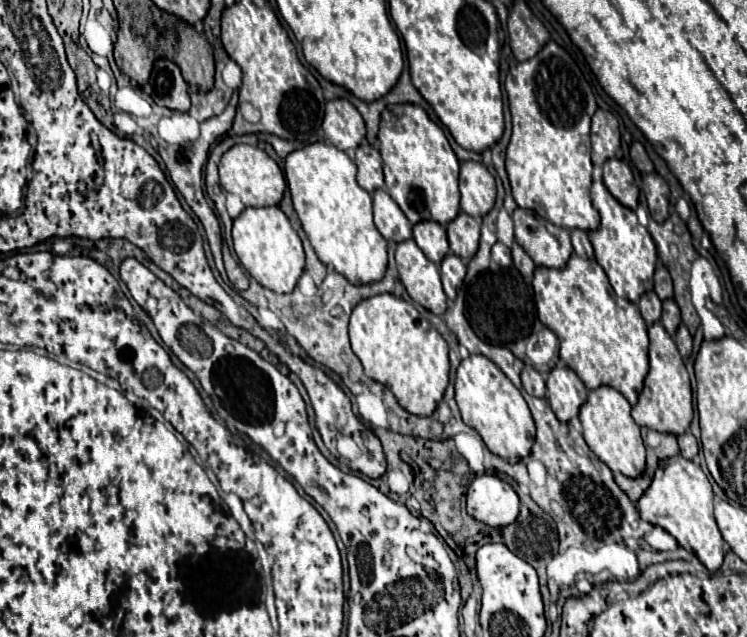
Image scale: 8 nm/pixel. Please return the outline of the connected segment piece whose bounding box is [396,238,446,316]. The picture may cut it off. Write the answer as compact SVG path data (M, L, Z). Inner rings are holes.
M404 240L396 246L396 264L400 280L412 300L440 316L446 312L446 294L442 290L438 266L424 256L416 242Z

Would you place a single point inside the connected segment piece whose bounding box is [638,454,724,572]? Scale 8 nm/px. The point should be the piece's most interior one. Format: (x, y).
(679, 499)

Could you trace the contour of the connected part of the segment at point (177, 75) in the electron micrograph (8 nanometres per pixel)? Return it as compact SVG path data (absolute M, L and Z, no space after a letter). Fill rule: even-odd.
M168 58L156 60L148 84L150 84L150 96L156 104L172 110L188 112L190 108L188 84L182 78L180 68L172 60Z

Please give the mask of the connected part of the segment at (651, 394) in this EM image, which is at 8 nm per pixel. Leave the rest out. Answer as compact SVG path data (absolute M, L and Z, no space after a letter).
M654 322L648 328L648 336L650 336L650 348L648 348L650 370L644 380L644 388L638 396L638 402L632 406L632 416L638 426L646 426L646 428L668 432L668 434L682 434L688 430L692 412L694 412L688 372L684 368L682 356L672 336L666 332L666 328L660 322Z

